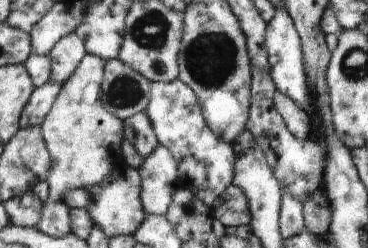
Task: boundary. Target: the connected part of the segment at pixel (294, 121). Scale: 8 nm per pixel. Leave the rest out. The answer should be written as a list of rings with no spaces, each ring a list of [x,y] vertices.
[[[276,90],[273,94],[273,101],[285,127],[300,140],[313,137],[311,134],[311,118],[308,113],[300,108],[289,96]]]

